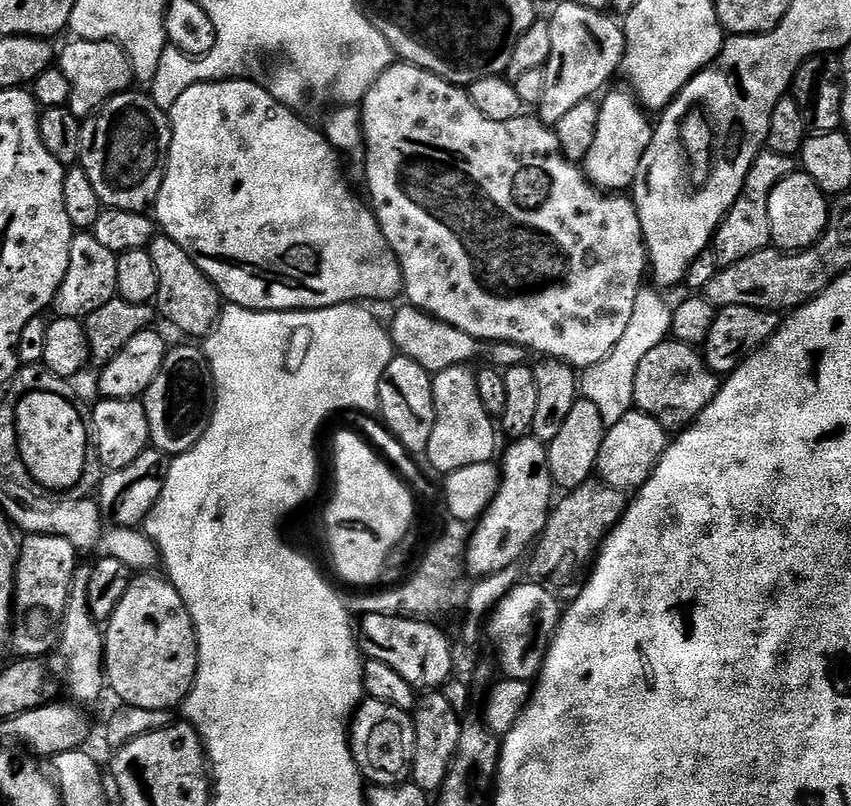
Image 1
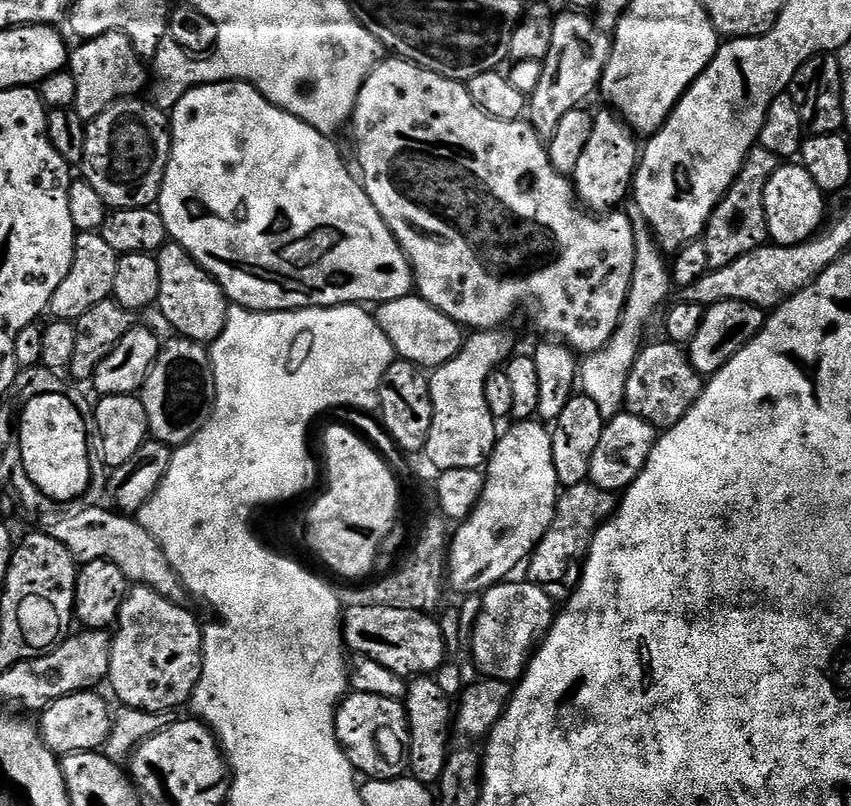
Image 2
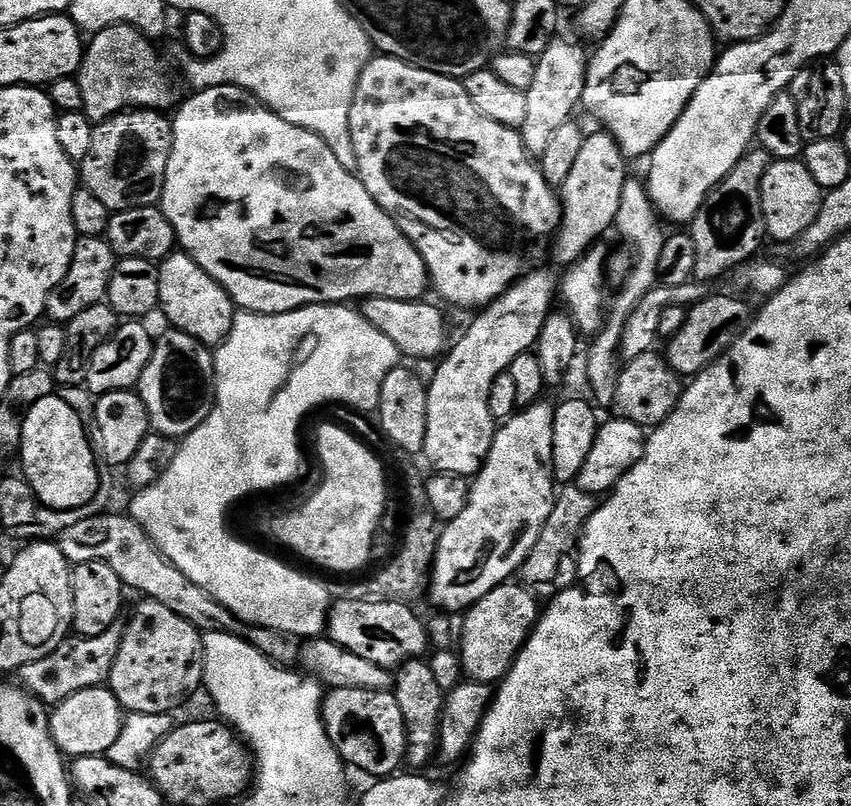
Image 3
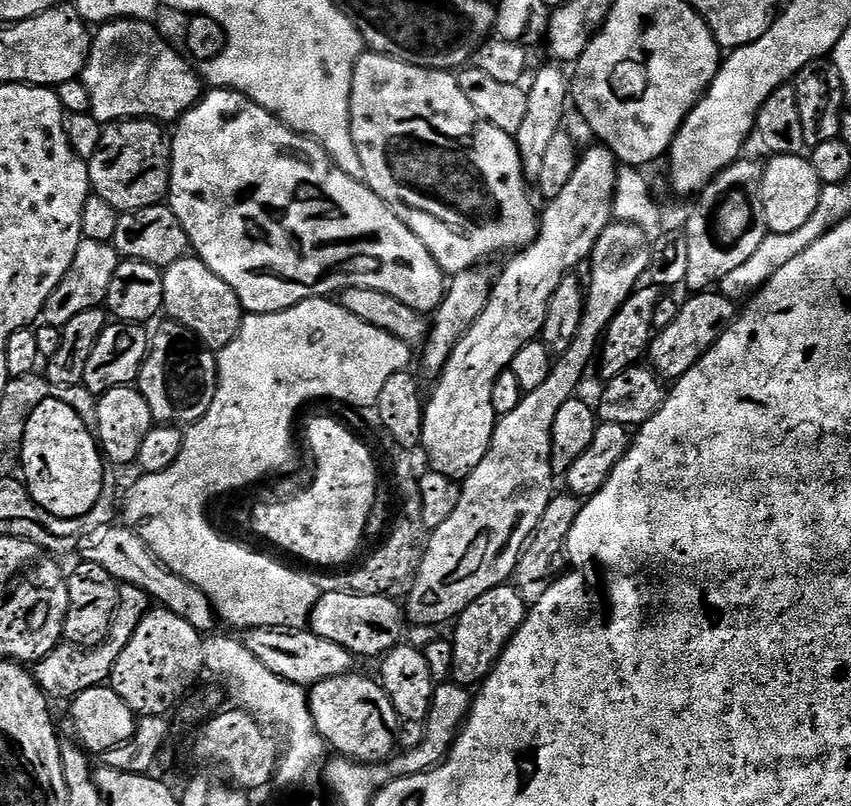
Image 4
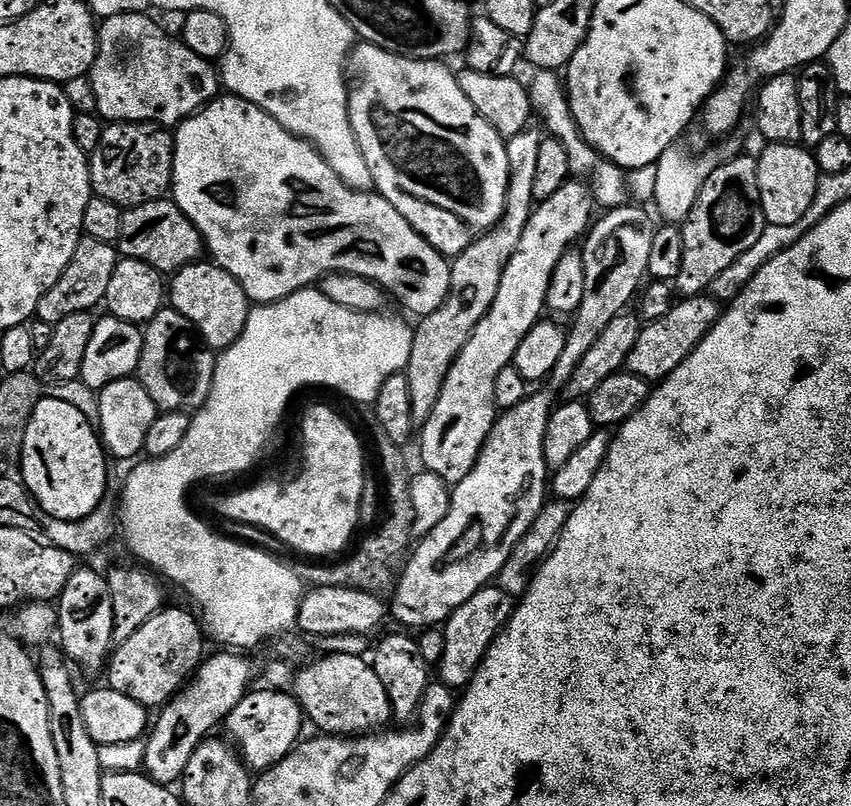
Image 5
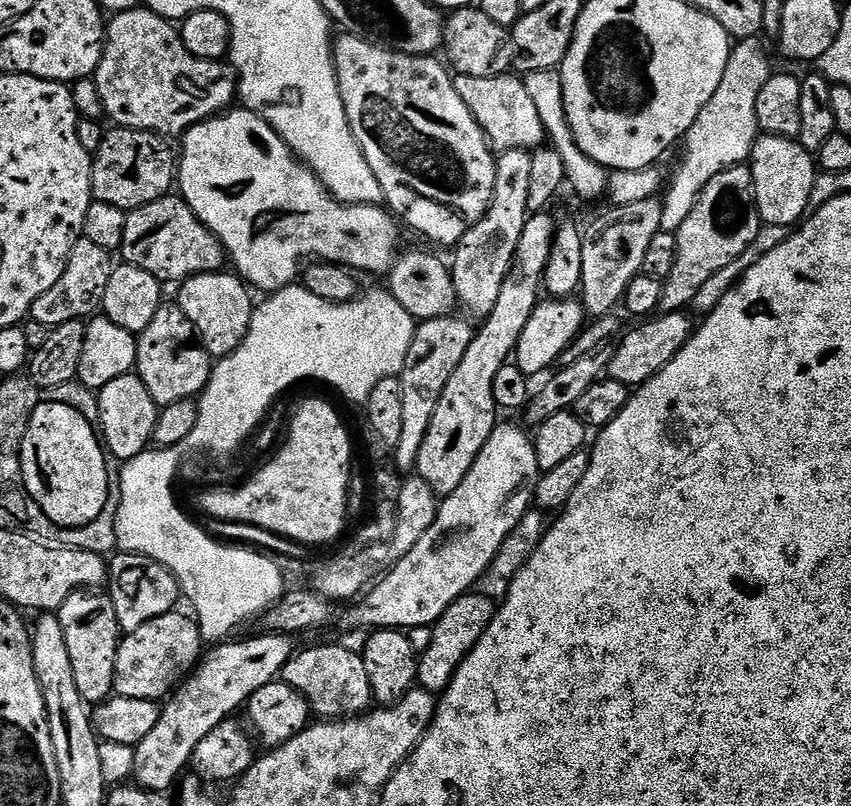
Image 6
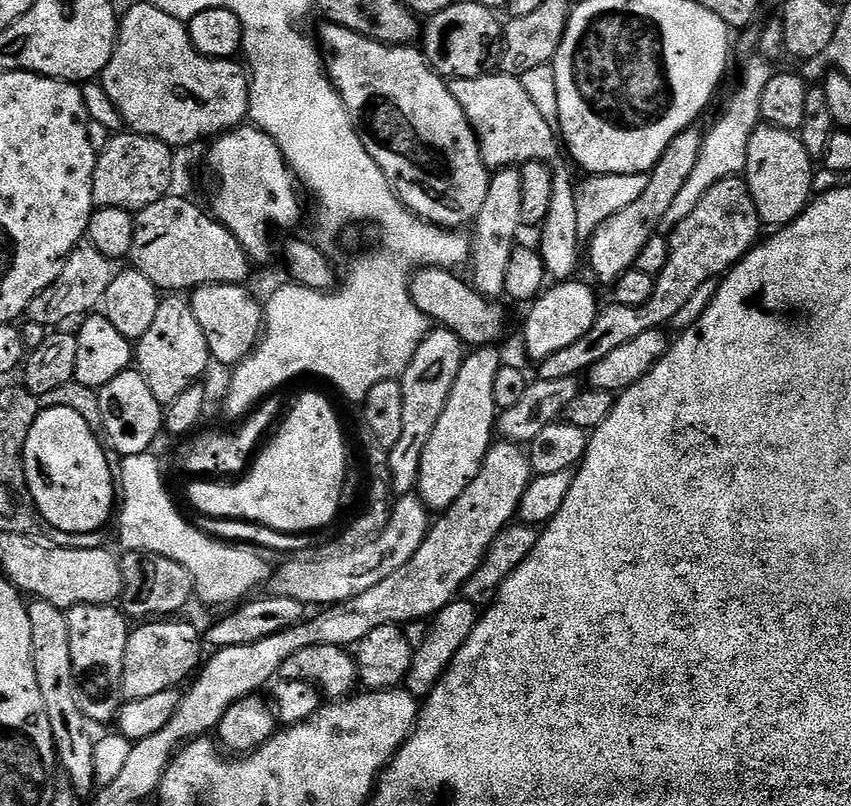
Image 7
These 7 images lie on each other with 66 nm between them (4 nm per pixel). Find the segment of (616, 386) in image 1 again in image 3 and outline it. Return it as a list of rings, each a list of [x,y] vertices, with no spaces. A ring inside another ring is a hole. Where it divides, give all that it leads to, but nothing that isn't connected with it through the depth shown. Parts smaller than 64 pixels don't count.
[[[634,176],[629,177],[622,190],[622,203],[618,208],[618,218],[614,226],[622,237],[631,242],[633,246],[630,246],[636,257],[633,261],[632,272],[627,276],[627,282],[621,285],[620,294],[613,297],[603,329],[593,337],[591,341],[593,344],[586,358],[586,376],[597,400],[595,403],[599,407],[608,408],[612,405],[620,369],[619,349],[622,332],[630,320],[630,314],[637,308],[638,302],[659,283],[657,268],[668,237],[660,223],[662,223],[661,217],[652,205],[645,183],[641,179],[640,181],[636,180]]]

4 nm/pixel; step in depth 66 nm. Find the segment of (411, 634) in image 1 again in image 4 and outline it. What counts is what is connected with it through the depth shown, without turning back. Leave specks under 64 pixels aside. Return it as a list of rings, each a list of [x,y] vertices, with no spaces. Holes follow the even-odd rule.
[[[328,591],[321,593],[315,602],[314,610],[309,616],[309,631],[315,633],[320,638],[326,638],[327,641],[334,641],[336,645],[342,645],[348,652],[360,656],[383,657],[390,649],[399,645],[404,636],[402,628],[406,625],[403,607],[393,597],[380,595],[354,595],[353,592]]]

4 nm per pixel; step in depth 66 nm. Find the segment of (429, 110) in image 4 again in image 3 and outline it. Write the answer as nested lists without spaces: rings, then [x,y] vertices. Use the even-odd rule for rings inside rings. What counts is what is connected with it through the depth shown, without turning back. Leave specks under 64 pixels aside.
[[[373,55],[368,64],[360,71],[358,86],[354,90],[354,102],[350,106],[350,138],[354,142],[356,155],[355,173],[360,181],[370,190],[374,202],[382,206],[382,210],[392,213],[392,221],[406,234],[406,238],[422,254],[424,265],[428,268],[428,279],[431,287],[448,304],[456,308],[476,308],[483,310],[492,304],[517,280],[539,269],[544,255],[549,255],[550,238],[557,235],[562,215],[560,197],[546,182],[539,163],[526,150],[524,140],[517,129],[502,126],[502,122],[494,122],[494,118],[486,118],[474,102],[470,102],[470,94],[466,94],[463,83],[451,76],[443,76],[437,72],[426,70],[419,64],[408,64],[393,56]]]

